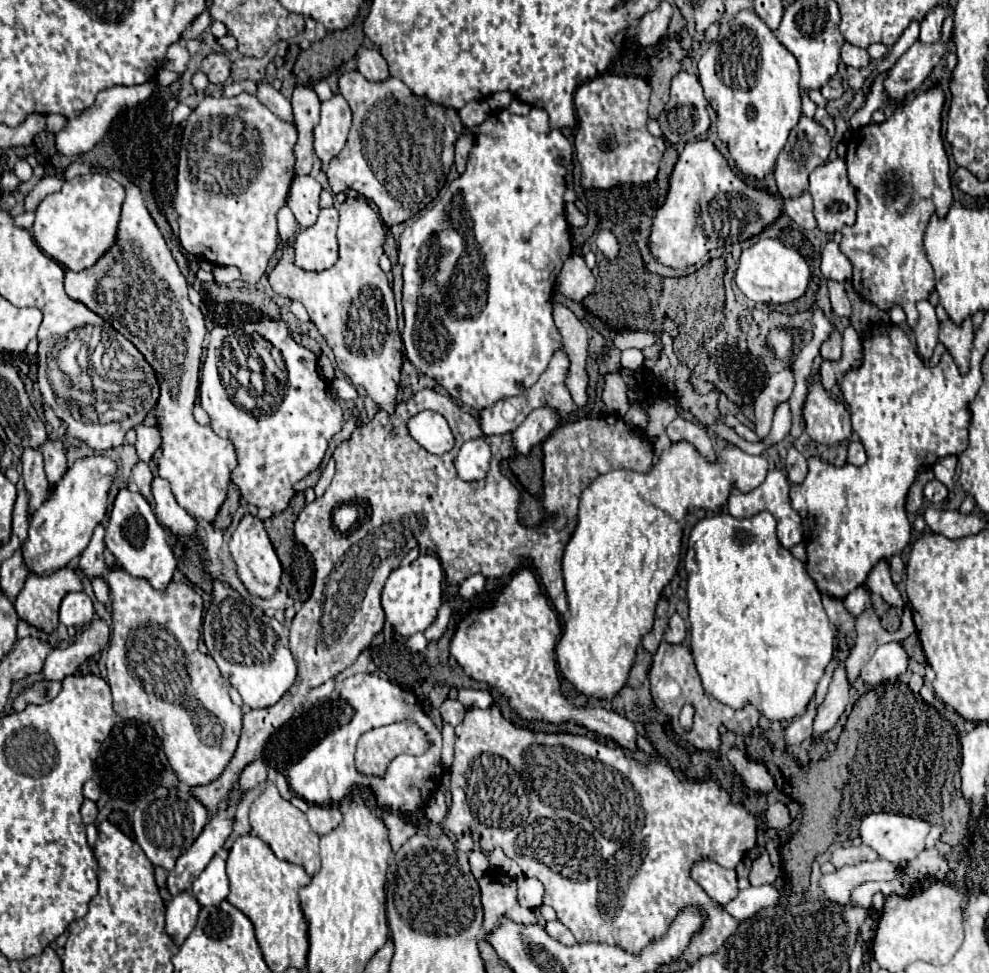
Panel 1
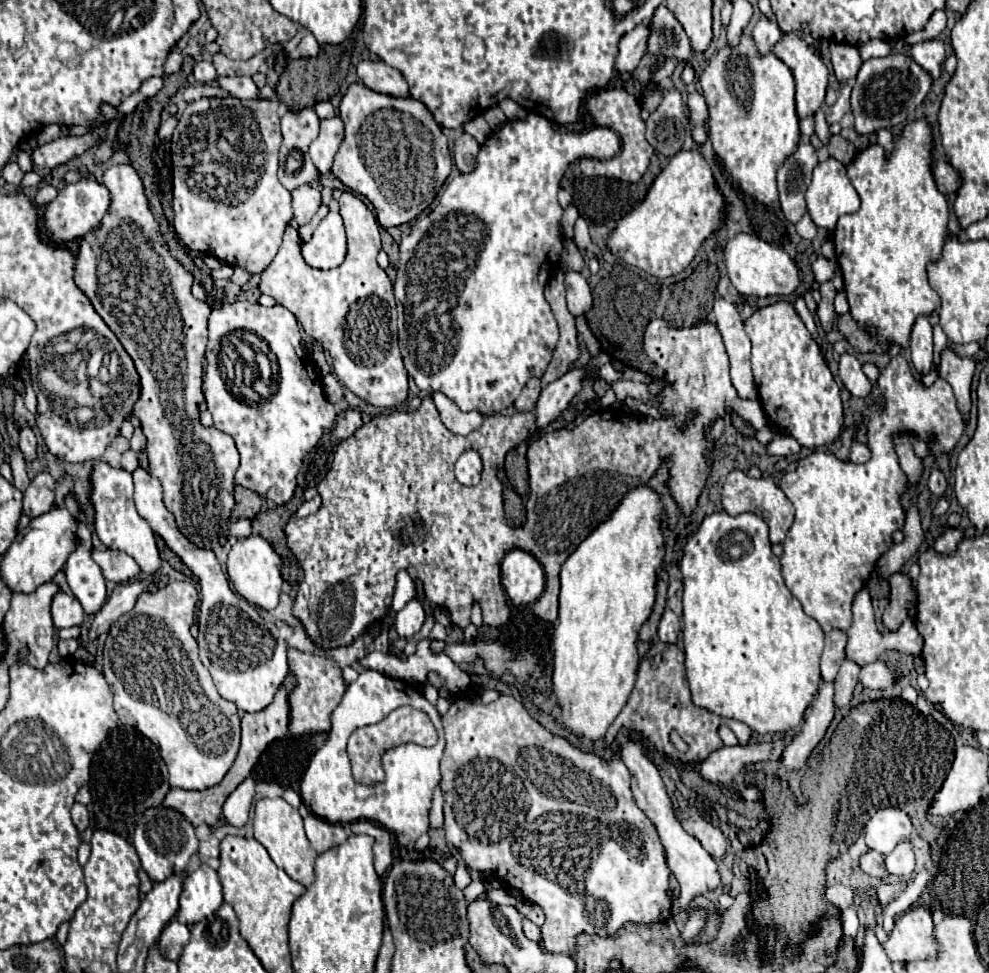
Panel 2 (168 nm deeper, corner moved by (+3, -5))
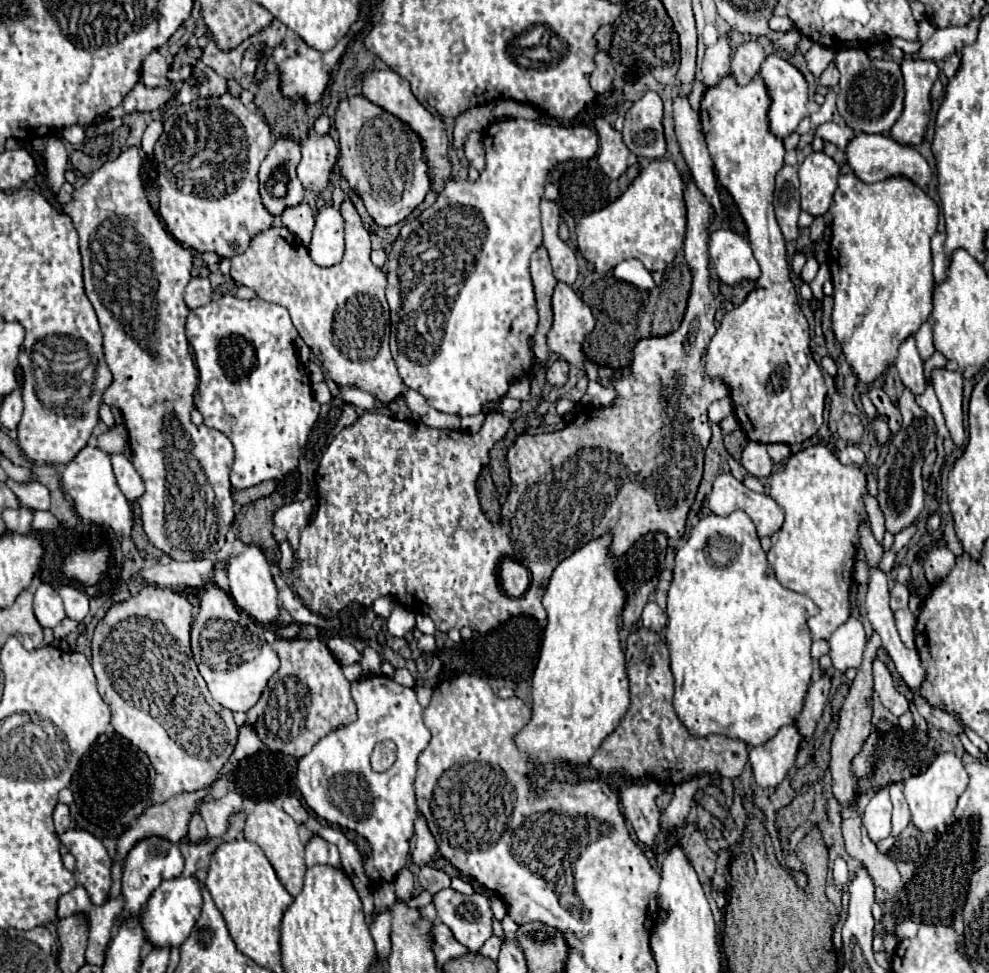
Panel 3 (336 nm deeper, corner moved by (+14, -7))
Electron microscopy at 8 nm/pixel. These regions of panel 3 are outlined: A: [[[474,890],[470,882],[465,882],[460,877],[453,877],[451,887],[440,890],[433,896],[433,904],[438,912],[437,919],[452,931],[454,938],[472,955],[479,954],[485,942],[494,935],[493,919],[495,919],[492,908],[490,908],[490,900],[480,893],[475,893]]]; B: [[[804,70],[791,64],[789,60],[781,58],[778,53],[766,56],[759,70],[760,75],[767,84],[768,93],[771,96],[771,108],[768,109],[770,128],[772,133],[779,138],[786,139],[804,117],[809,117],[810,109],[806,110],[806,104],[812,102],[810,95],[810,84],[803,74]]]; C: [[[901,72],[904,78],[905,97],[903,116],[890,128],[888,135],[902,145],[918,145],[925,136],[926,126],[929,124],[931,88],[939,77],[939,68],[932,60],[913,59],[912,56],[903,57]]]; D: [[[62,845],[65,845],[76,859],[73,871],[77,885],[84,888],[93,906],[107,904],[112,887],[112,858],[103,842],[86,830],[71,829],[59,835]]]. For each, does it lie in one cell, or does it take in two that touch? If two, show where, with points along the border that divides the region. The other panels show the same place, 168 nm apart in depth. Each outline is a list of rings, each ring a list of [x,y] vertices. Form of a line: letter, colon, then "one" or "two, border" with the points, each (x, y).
A: two, border (450, 887), (466, 895), (475, 893)
B: one
C: one
D: one

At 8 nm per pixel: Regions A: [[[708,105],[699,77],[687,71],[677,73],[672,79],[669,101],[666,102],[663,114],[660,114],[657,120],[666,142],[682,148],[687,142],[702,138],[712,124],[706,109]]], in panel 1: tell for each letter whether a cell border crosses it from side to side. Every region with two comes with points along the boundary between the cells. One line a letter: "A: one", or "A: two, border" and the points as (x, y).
A: one

